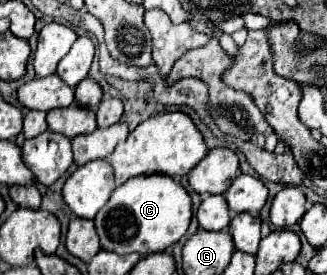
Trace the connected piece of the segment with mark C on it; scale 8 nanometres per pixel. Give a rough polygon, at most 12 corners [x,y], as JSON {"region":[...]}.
{"region":[[129,178],[97,212],[101,248],[147,256],[189,228],[187,190]]}

